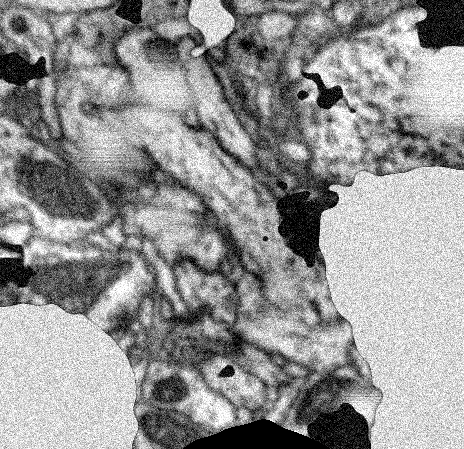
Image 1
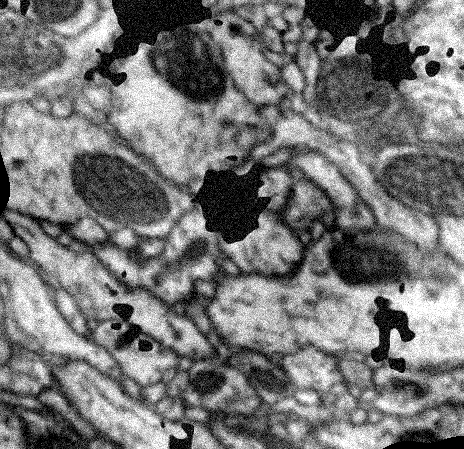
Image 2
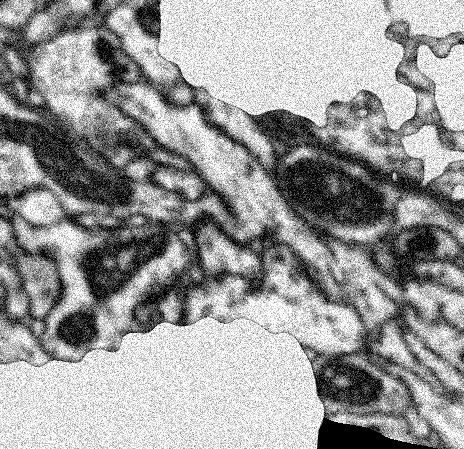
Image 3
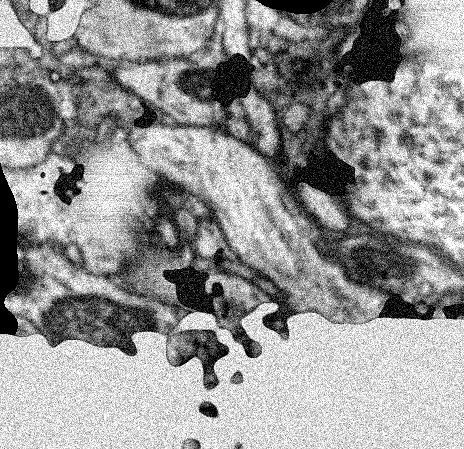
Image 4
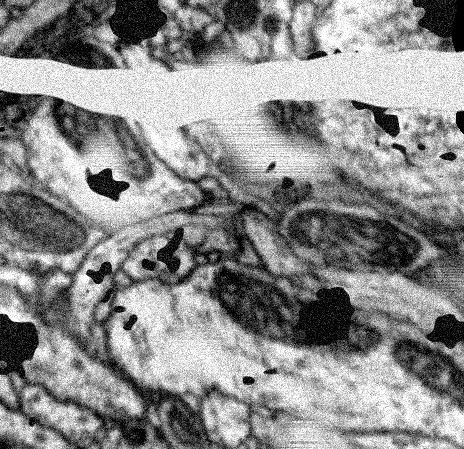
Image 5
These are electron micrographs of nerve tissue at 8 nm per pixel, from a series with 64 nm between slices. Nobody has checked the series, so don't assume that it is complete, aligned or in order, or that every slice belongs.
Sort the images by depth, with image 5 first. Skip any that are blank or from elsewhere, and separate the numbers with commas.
5, 2, 3, 1, 4

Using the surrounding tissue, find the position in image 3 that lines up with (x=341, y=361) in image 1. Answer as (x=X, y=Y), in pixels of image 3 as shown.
(x=341, y=344)

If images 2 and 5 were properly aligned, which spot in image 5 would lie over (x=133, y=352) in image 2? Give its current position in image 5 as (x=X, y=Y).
(x=61, y=418)

